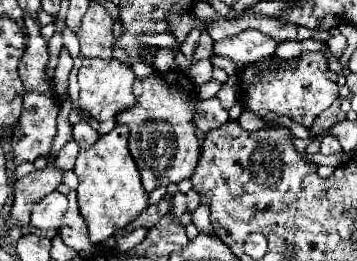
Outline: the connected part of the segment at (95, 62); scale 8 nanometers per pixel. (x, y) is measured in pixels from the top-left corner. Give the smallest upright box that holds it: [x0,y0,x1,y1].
[78,59,134,121]

